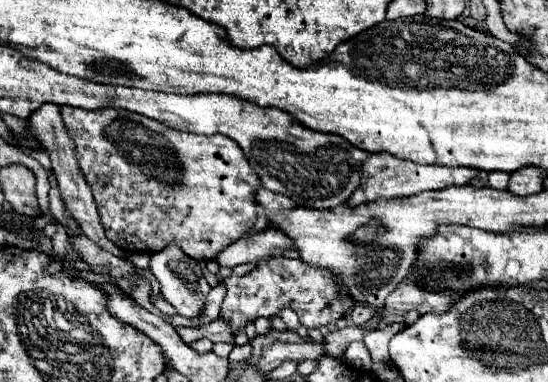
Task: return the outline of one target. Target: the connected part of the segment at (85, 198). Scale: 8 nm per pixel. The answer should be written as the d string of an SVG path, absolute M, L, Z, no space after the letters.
M44 104L40 106L30 118L28 118L28 124L30 124L30 130L38 136L40 144L44 146L44 150L48 152L50 156L50 170L54 172L56 180L58 180L58 188L60 188L60 196L62 196L62 202L66 206L66 210L70 212L70 216L78 222L78 226L82 228L82 232L94 240L100 248L112 252L114 256L124 256L124 252L112 244L104 230L102 230L102 224L100 224L100 218L98 218L98 212L96 212L96 206L94 206L94 198L92 198L92 190L90 186L86 184L86 178L82 174L82 170L78 170L78 162L76 162L76 154L74 154L74 142L72 138L66 134L66 126L62 122L62 114L60 114L60 106L58 104Z

